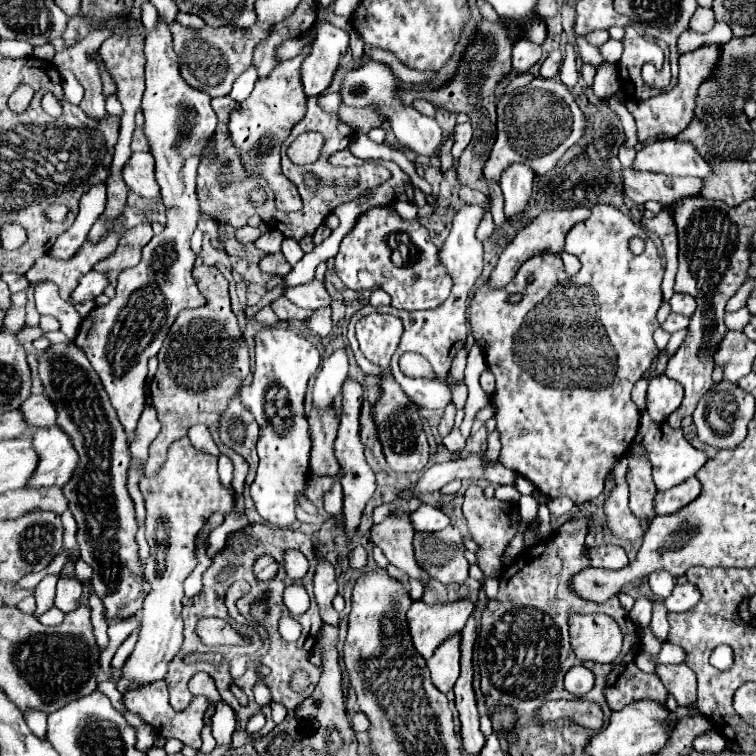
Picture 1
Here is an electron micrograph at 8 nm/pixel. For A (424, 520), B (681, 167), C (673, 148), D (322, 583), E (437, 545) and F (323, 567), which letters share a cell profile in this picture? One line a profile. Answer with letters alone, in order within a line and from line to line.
A
B C
D F
E

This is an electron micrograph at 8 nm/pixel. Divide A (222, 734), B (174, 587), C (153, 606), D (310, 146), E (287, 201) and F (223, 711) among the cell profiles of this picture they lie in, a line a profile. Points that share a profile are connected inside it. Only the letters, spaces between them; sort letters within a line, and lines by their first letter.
A F
B C
D
E

